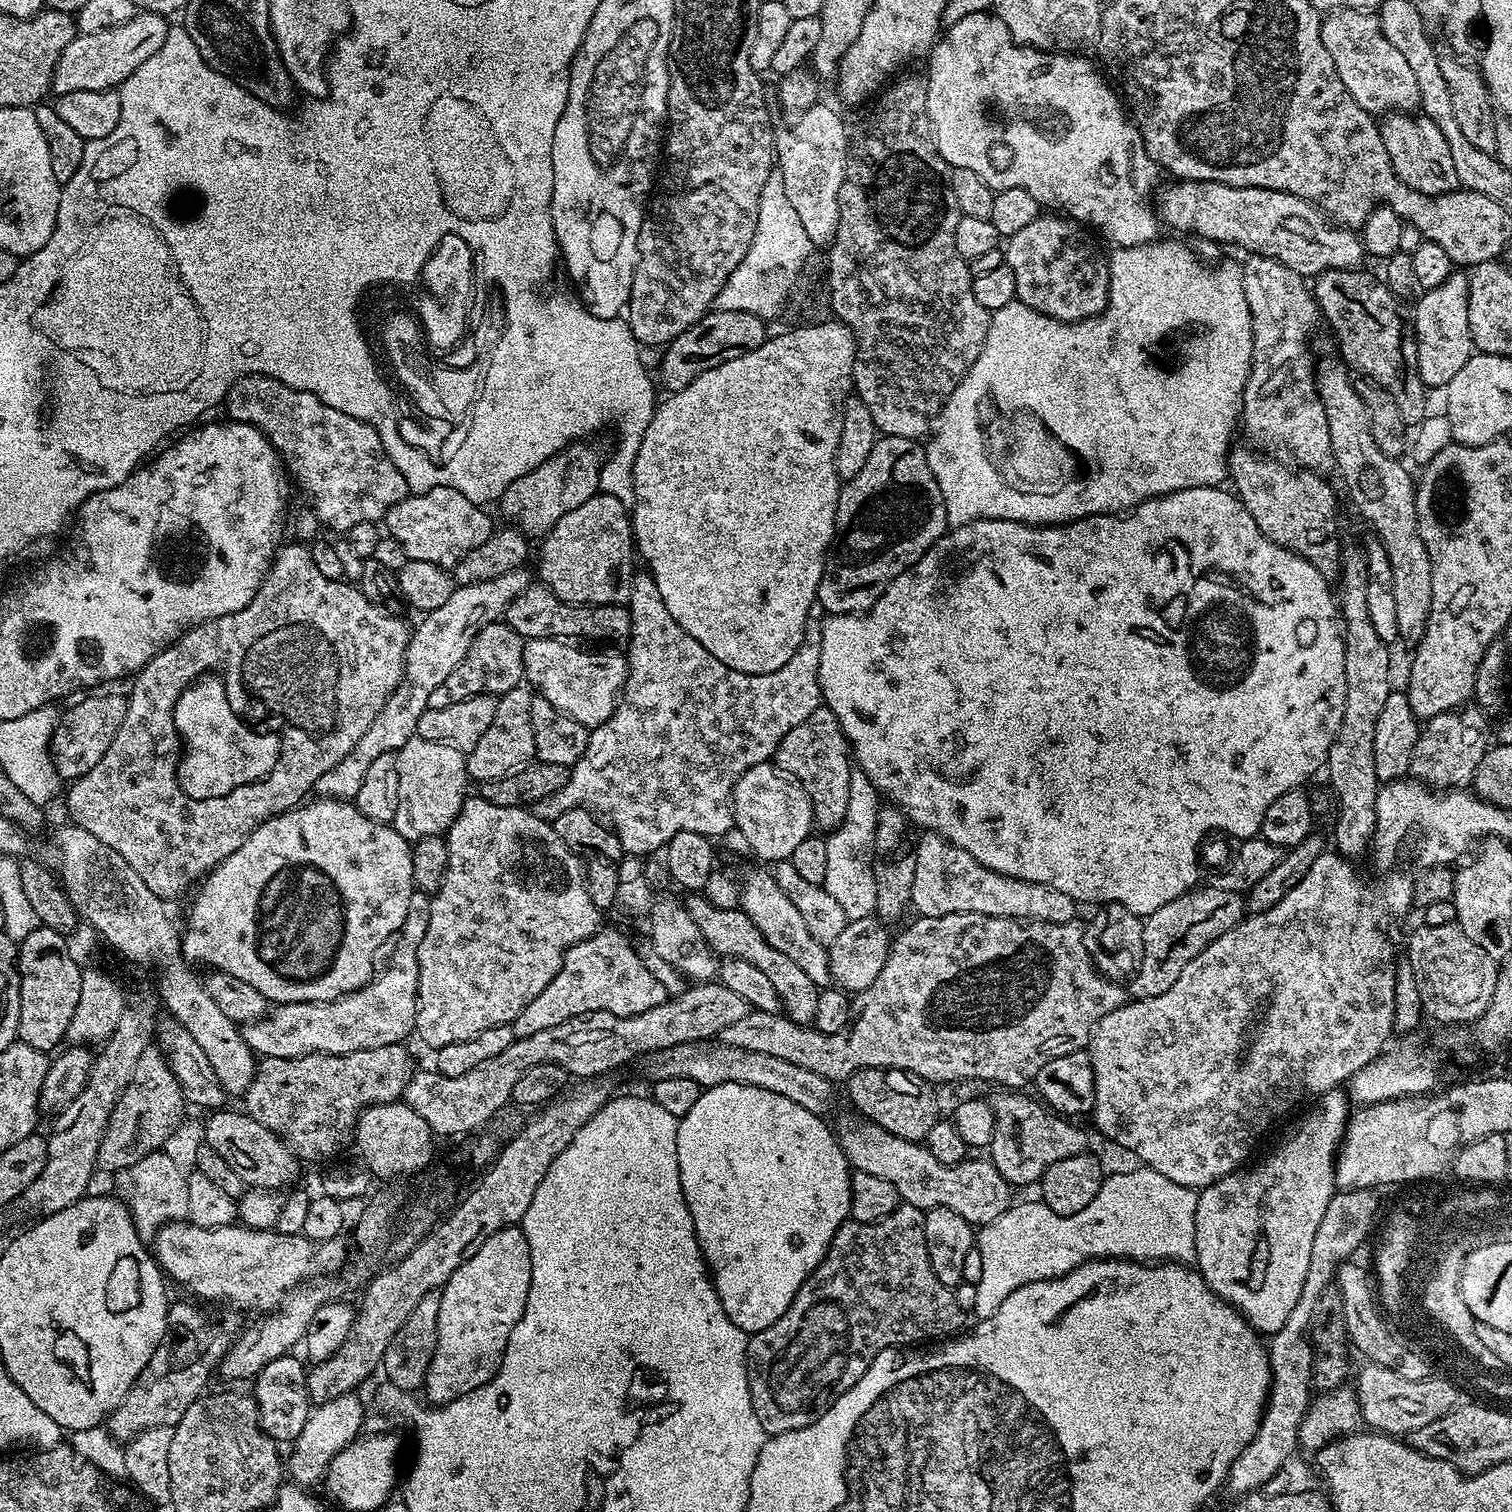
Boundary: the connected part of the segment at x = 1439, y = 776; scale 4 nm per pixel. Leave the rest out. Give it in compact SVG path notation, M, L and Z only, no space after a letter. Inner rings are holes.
M1461 706L1455 712L1443 712L1427 720L1421 727L1420 737L1414 746L1411 775L1436 790L1467 789L1476 776L1478 762L1482 762L1482 758L1488 753L1490 747L1487 719L1489 720L1489 717L1483 708L1479 706Z

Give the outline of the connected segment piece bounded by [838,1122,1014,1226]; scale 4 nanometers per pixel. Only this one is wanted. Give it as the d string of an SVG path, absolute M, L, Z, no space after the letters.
M863 1123L860 1132L840 1132L838 1139L840 1148L844 1152L844 1157L855 1171L874 1174L874 1178L883 1178L898 1190L901 1201L905 1204L912 1204L915 1208L945 1208L954 1210L954 1214L962 1214L966 1222L974 1226L983 1226L994 1222L1013 1203L1013 1189L1008 1181L998 1174L998 1170L992 1165L991 1159L972 1160L965 1158L961 1164L943 1164L930 1154L930 1150L925 1148L923 1143L914 1140L903 1140L886 1130L879 1128L877 1124Z

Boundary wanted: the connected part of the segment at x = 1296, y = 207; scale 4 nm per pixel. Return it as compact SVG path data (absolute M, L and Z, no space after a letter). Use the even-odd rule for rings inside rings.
M1177 179L1172 183L1176 184L1163 185L1154 200L1159 219L1167 227L1193 232L1204 240L1249 248L1249 253L1280 260L1282 266L1290 266L1294 274L1305 278L1315 278L1331 268L1359 269L1366 260L1364 245L1353 229L1332 223L1316 205L1294 194L1239 188L1213 180Z

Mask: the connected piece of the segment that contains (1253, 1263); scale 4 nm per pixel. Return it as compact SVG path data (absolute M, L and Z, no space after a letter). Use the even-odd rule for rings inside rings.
M1333 1090L1315 1101L1316 1109L1308 1112L1304 1116L1304 1121L1296 1128L1293 1136L1288 1136L1261 1164L1256 1164L1253 1168L1245 1167L1224 1176L1217 1184L1211 1184L1199 1189L1196 1202L1196 1217L1194 1218L1194 1230L1196 1231L1196 1255L1198 1257L1198 1271L1203 1280L1207 1280L1216 1295L1223 1296L1227 1304L1238 1306L1241 1313L1246 1314L1246 1319L1253 1328L1257 1330L1275 1330L1286 1326L1288 1312L1294 1310L1296 1298L1302 1294L1302 1286L1306 1278L1306 1270L1310 1270L1310 1246L1312 1245L1312 1234L1318 1230L1320 1216L1326 1214L1328 1197L1330 1195L1330 1185L1335 1183L1336 1153L1338 1146L1344 1140L1344 1132L1348 1128L1350 1119L1350 1100L1343 1091Z

